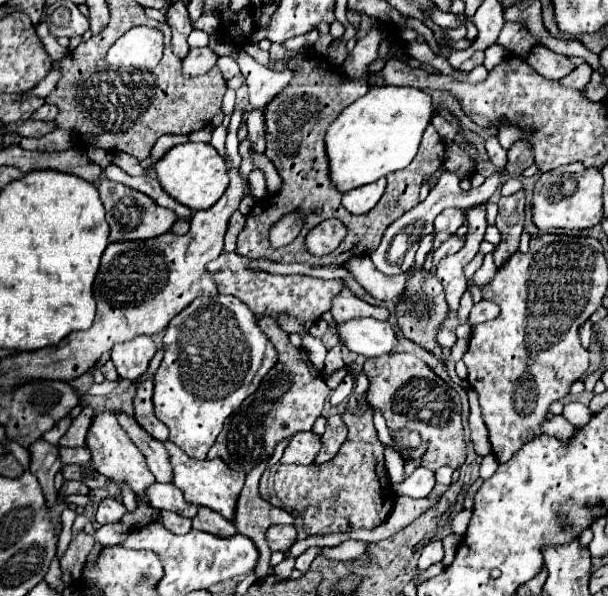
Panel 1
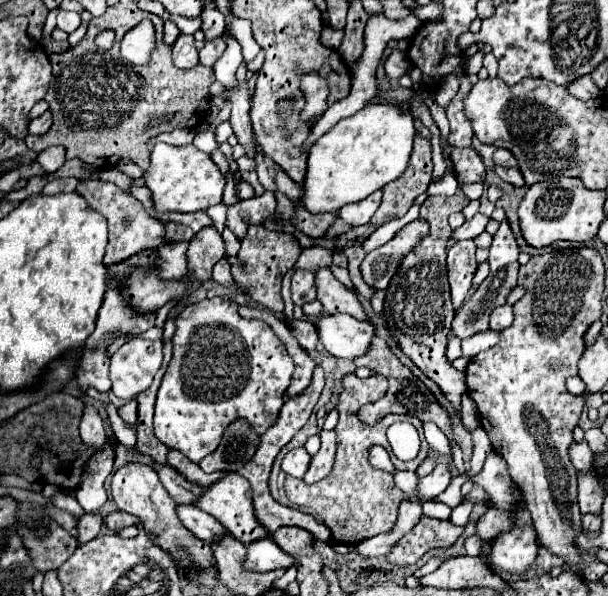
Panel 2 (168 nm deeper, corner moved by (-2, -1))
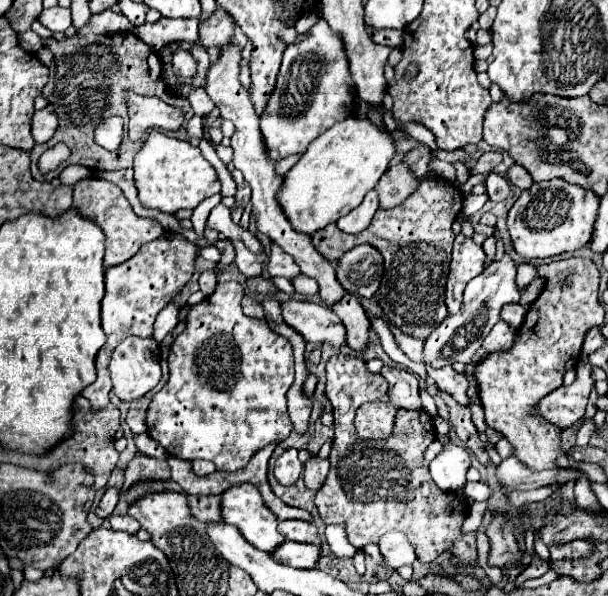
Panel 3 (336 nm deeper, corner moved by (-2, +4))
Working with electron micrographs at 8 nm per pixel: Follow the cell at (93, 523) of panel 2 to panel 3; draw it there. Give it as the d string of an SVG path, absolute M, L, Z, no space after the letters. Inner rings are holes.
M107 489L105 495L101 497L97 509L95 509L97 517L103 517L103 519L109 517L113 513L113 509L115 509L115 503L117 503L117 489Z

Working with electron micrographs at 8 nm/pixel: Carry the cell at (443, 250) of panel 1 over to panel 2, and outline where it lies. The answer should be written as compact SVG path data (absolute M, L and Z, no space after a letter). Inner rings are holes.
M475 214L471 220L467 220L461 228L457 228L457 230L453 232L453 240L469 240L469 238L479 236L479 234L485 230L487 222L489 222L489 216Z

